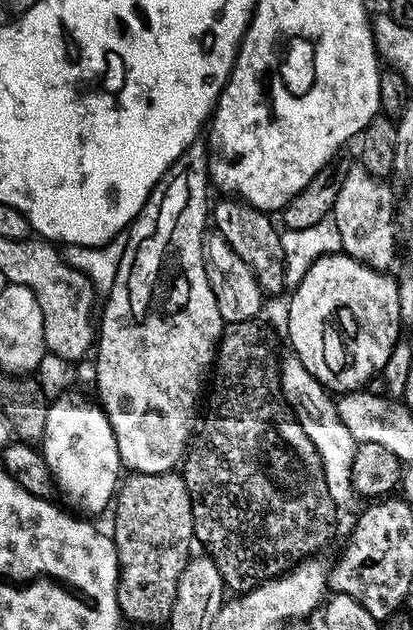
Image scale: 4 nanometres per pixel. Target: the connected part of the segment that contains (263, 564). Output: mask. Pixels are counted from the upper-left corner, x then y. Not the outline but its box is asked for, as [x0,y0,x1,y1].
[180,320,334,594]

